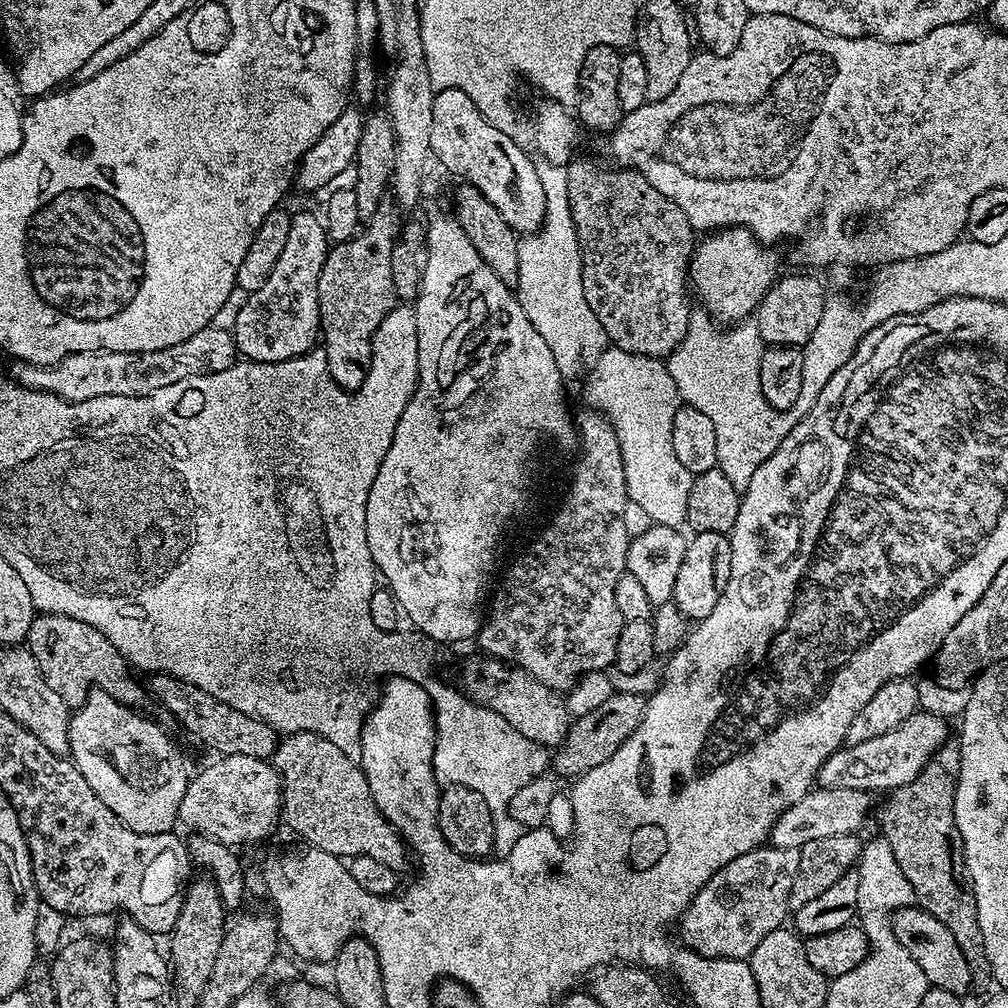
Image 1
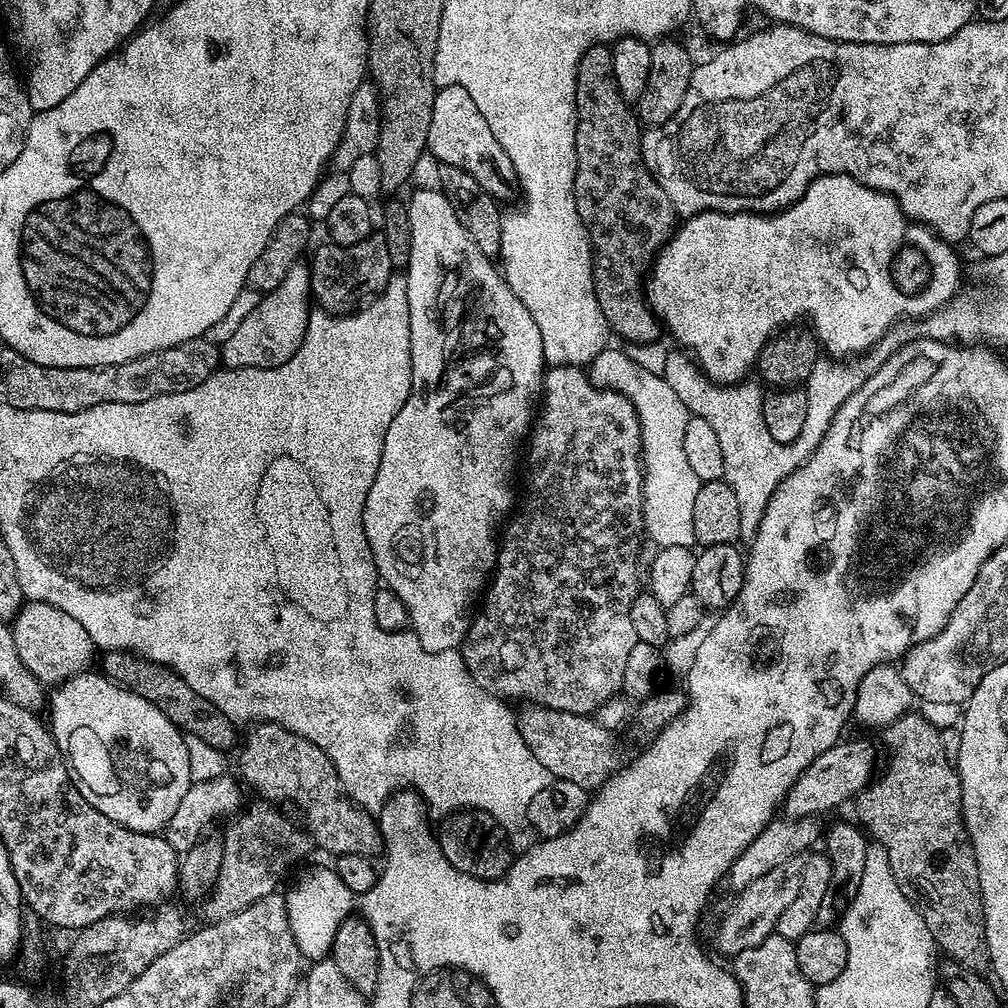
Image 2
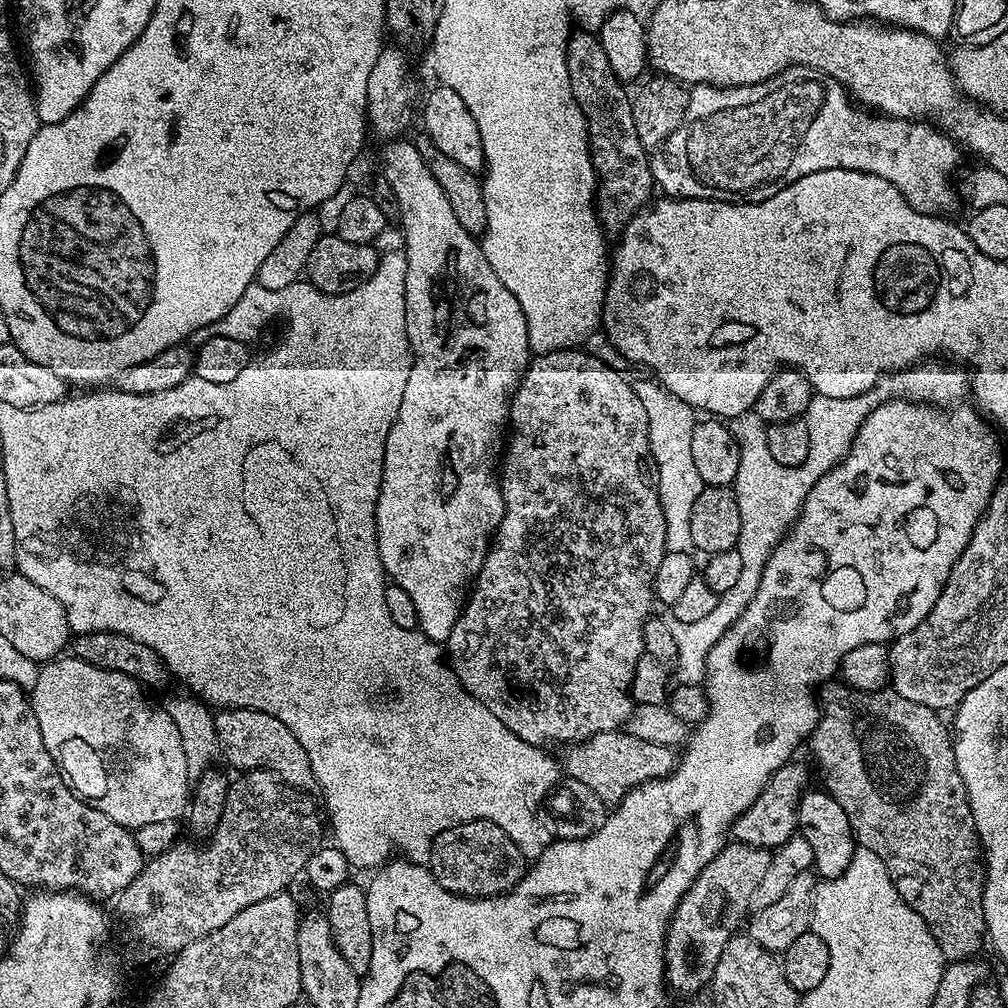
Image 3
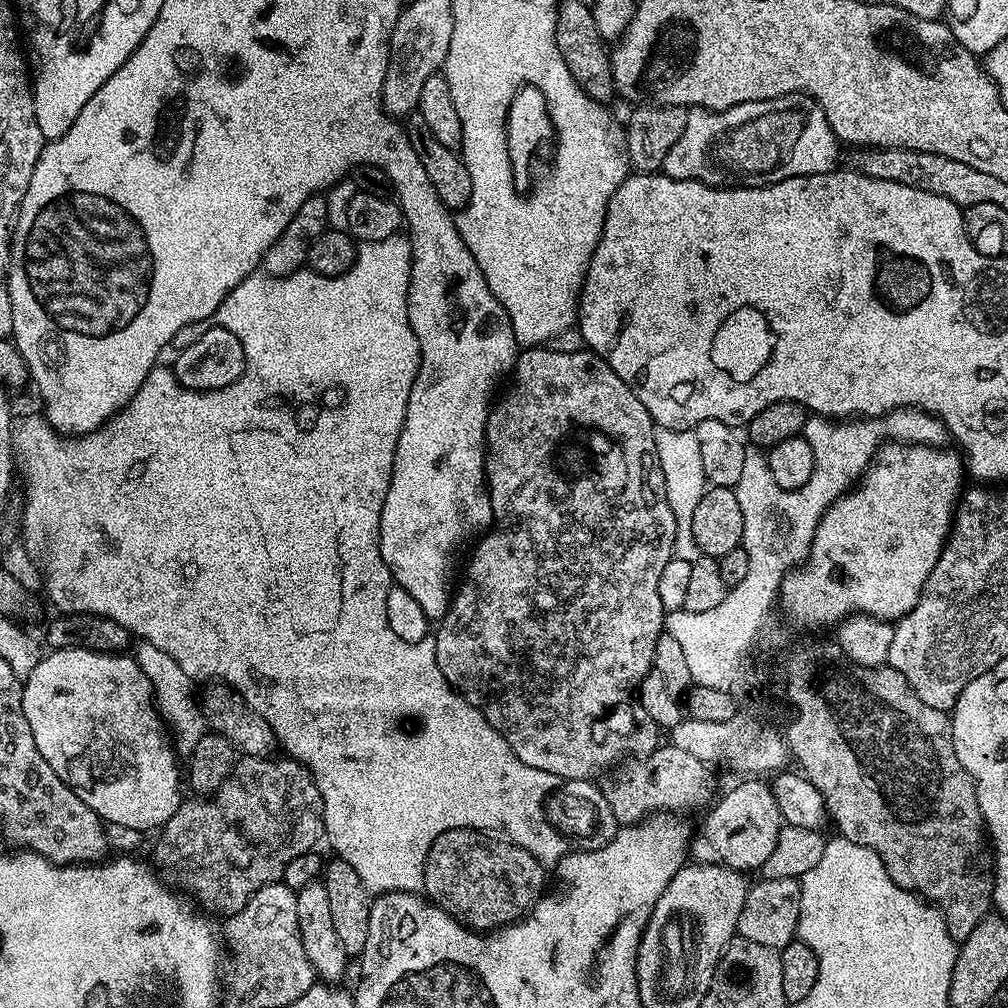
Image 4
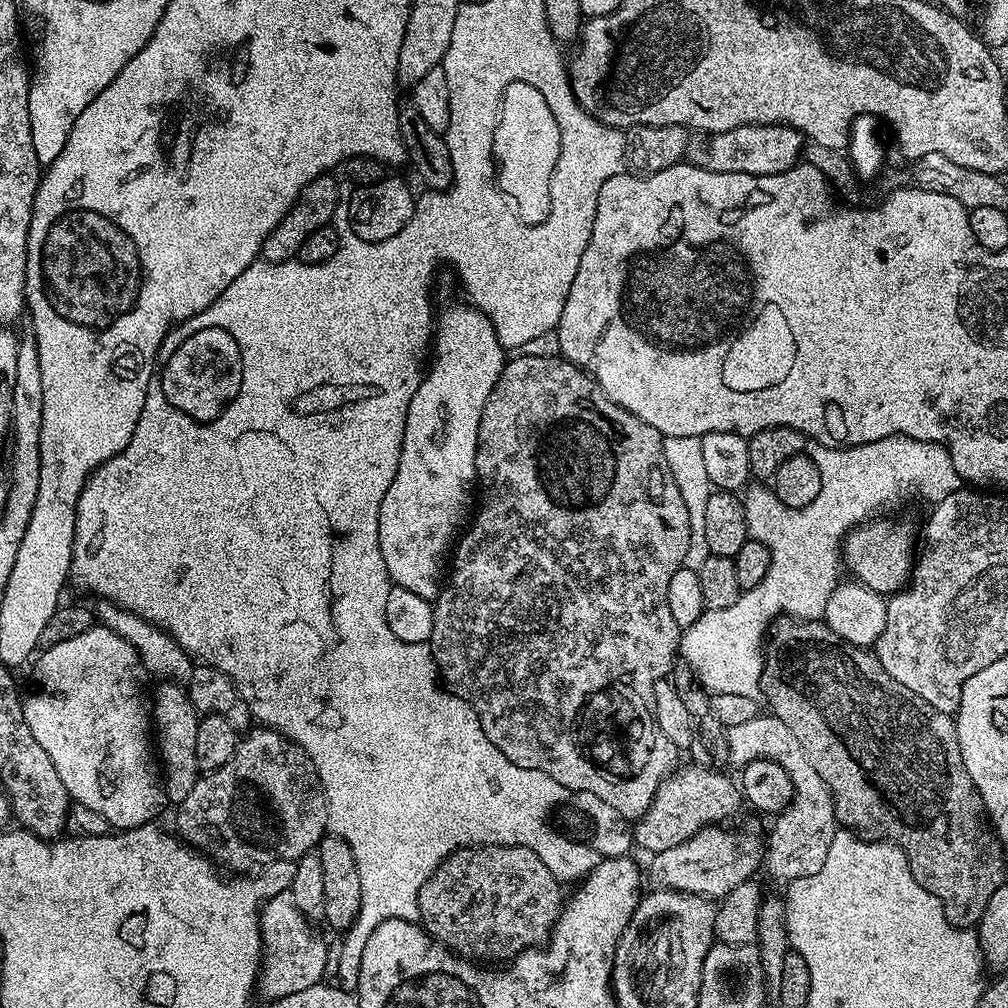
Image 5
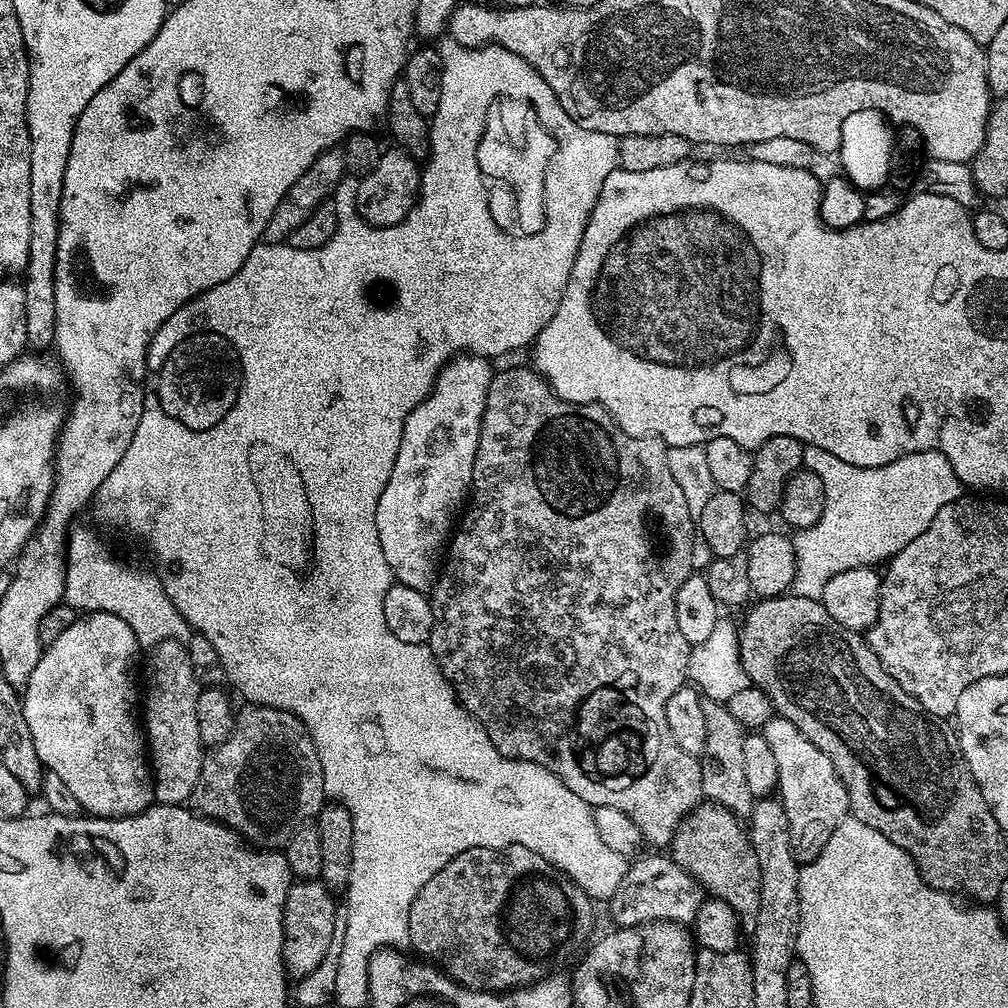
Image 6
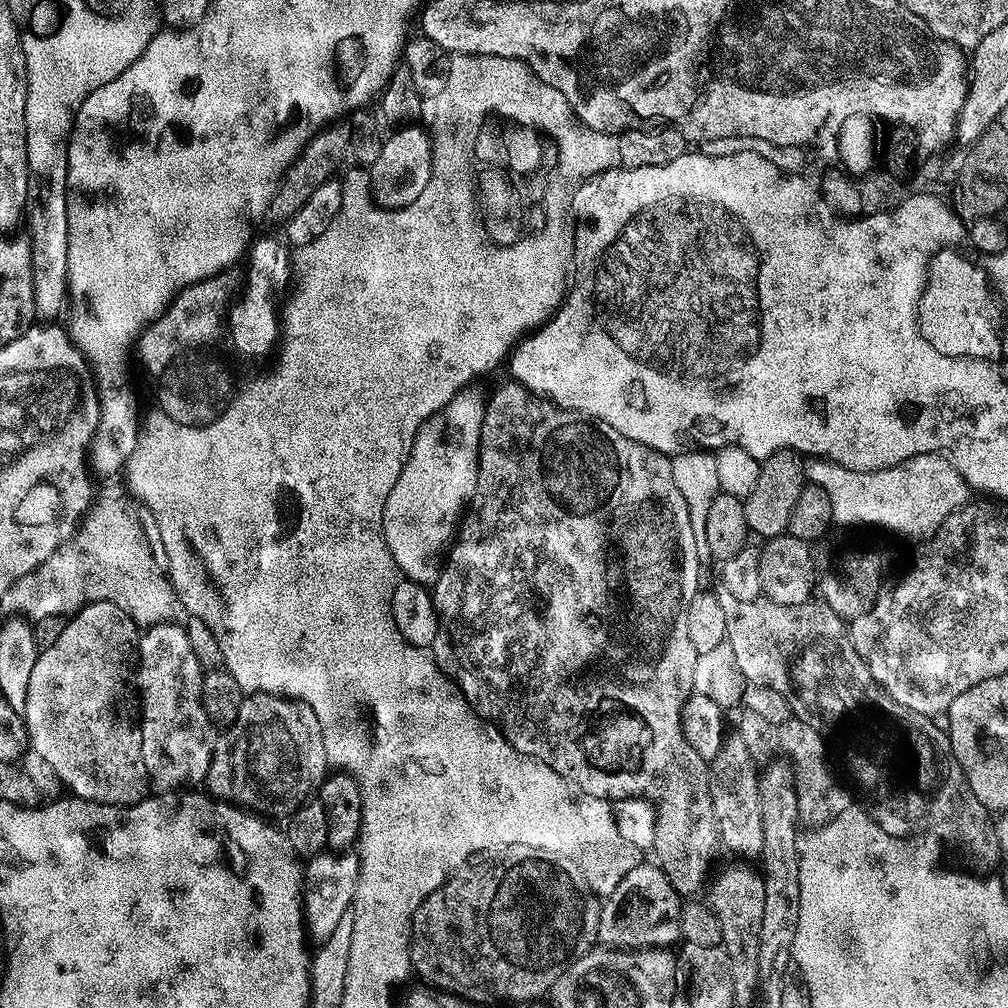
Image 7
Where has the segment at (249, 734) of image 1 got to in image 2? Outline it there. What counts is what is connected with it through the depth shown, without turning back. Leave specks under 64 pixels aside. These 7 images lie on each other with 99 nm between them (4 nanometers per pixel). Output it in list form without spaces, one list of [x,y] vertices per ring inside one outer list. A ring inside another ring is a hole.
[[[105,651],[101,656],[103,658],[98,662],[101,664],[100,670],[109,680],[153,703],[185,735],[200,738],[202,742],[207,742],[220,751],[229,751],[228,748],[234,742],[233,721],[226,718],[212,702],[207,702],[206,698],[195,693],[178,673],[164,664],[154,663],[153,660],[128,651]]]

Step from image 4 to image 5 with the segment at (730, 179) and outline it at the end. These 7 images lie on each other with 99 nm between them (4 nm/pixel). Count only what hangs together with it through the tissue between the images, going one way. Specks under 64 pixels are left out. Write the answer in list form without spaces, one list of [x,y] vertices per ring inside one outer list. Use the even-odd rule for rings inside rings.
[[[743,124],[729,132],[700,134],[689,139],[687,163],[702,170],[734,174],[778,174],[794,167],[801,159],[805,137],[788,124]]]

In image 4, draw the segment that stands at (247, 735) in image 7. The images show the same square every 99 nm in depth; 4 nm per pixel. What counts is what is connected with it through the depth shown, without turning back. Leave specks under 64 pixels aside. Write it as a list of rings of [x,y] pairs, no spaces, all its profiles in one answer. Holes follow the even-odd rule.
[[[275,755],[237,759],[230,778],[222,782],[214,795],[185,799],[163,828],[159,829],[155,867],[161,873],[168,872],[167,879],[177,889],[185,888],[180,890],[209,913],[231,914],[242,910],[242,906],[246,906],[246,902],[250,902],[250,898],[262,890],[262,886],[283,881],[286,866],[290,866],[294,858],[302,858],[302,854],[313,851],[316,843],[325,839],[324,803],[312,771],[297,760],[276,759]]]

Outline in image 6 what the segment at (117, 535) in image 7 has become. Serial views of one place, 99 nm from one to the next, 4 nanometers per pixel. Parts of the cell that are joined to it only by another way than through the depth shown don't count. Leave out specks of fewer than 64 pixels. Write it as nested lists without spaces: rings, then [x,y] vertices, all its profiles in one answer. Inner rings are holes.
[[[79,524],[75,525],[68,535],[64,569],[64,600],[69,607],[84,614],[109,612],[122,618],[122,622],[126,622],[126,626],[130,626],[130,630],[134,630],[134,638],[144,650],[151,650],[157,644],[165,644],[167,640],[179,641],[180,635],[184,631],[189,631],[190,628],[182,618],[178,606],[174,606],[174,602],[170,602],[170,598],[155,571],[143,572],[136,566],[118,560],[110,554],[92,529],[79,526]]]

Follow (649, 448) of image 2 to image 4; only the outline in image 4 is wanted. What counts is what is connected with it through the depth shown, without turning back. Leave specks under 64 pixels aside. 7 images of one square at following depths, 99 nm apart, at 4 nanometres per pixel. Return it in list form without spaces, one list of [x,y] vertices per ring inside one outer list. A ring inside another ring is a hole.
[[[662,428],[656,430],[656,449],[658,462],[662,466],[662,478],[666,478],[666,502],[674,510],[676,537],[674,538],[673,557],[693,564],[701,554],[698,542],[694,542],[694,510],[702,502],[702,494],[709,487],[706,470],[702,470],[702,453],[698,447],[695,431],[687,428]]]

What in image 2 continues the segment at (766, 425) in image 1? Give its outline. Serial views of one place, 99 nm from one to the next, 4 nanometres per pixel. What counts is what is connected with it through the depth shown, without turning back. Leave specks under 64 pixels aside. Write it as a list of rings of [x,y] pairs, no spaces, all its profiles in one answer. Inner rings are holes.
[[[675,351],[664,360],[663,378],[670,382],[670,390],[682,398],[689,413],[710,422],[714,434],[718,434],[718,443],[722,445],[722,458],[718,464],[724,467],[722,478],[738,497],[740,535],[751,538],[762,522],[766,506],[772,502],[774,490],[795,468],[810,458],[808,448],[791,448],[789,444],[774,442],[770,430],[766,430],[764,396],[760,392],[761,385],[755,379],[721,386],[709,380],[683,351]]]

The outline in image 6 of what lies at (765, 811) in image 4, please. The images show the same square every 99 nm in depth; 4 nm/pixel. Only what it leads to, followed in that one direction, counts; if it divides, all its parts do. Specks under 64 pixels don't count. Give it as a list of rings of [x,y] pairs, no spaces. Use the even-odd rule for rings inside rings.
[[[652,854],[633,859],[622,878],[619,890],[610,897],[613,925],[633,928],[650,920],[672,920],[675,924],[691,925],[697,910],[705,902],[706,893],[695,877],[675,864],[668,854]]]

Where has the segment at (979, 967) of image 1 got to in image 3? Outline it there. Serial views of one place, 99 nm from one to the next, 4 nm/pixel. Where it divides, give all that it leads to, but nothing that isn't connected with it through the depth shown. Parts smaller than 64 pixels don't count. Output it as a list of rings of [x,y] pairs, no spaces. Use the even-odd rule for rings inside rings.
[[[828,682],[819,689],[818,692],[818,707],[820,709],[820,721],[816,723],[816,728],[812,731],[810,737],[810,745],[812,744],[812,752],[816,755],[818,763],[824,767],[824,784],[823,787],[834,798],[834,802],[838,802],[838,806],[842,806],[842,811],[846,813],[846,818],[850,818],[850,830],[852,831],[852,837],[855,838],[857,845],[866,850],[870,850],[874,854],[878,854],[878,858],[882,858],[882,862],[886,866],[886,870],[890,874],[890,878],[894,882],[894,886],[898,890],[898,894],[902,897],[907,904],[912,907],[915,912],[921,916],[926,922],[926,926],[930,930],[930,934],[934,934],[934,942],[938,942],[938,946],[942,950],[945,961],[951,962],[954,960],[970,960],[981,955],[980,947],[985,947],[986,944],[986,929],[984,927],[984,873],[986,871],[986,865],[984,862],[984,854],[980,847],[980,839],[976,833],[976,827],[974,826],[974,814],[970,810],[970,802],[968,801],[968,795],[966,794],[966,782],[962,782],[962,774],[958,774],[958,762],[954,758],[954,746],[952,741],[954,739],[953,733],[944,725],[944,720],[939,711],[930,706],[918,706],[918,702],[910,702],[910,698],[902,698],[902,694],[898,694],[895,690],[881,690],[879,692],[861,692],[860,689],[849,686],[847,683],[839,682],[840,684],[832,684],[836,682]]]

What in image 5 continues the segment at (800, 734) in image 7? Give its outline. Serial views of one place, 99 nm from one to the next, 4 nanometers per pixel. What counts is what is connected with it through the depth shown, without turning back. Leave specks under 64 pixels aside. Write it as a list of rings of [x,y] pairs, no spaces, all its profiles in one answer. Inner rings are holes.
[[[757,714],[750,718],[750,722],[727,729],[726,756],[736,766],[743,766],[759,758],[778,762],[778,766],[786,770],[792,783],[792,800],[786,809],[788,832],[772,832],[766,836],[766,868],[768,864],[773,878],[783,882],[818,874],[818,870],[822,870],[822,862],[826,862],[830,842],[834,842],[834,834],[838,831],[836,811],[826,782],[822,782],[818,770],[810,766],[810,758],[806,758],[798,738],[794,738],[786,722],[771,714]]]

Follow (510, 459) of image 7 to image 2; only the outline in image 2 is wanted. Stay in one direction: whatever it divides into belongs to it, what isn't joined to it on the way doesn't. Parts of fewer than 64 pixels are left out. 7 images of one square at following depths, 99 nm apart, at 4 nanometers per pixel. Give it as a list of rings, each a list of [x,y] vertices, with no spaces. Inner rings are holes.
[[[553,364],[544,374],[542,399],[526,440],[526,448],[527,444],[528,485],[524,488],[524,505],[521,506],[520,513],[518,508],[503,529],[496,554],[496,567],[483,593],[482,603],[479,605],[480,613],[471,617],[468,633],[465,634],[464,643],[458,651],[468,668],[469,677],[483,692],[505,702],[524,700],[520,702],[531,702],[544,708],[557,708],[563,712],[586,716],[595,713],[600,705],[613,699],[614,694],[623,689],[626,658],[630,658],[630,650],[634,650],[637,641],[630,619],[630,606],[642,584],[641,573],[640,576],[636,573],[636,567],[640,564],[640,536],[642,540],[645,535],[644,466],[640,455],[638,414],[630,398],[618,394],[612,388],[598,387],[592,383],[591,375],[583,367],[575,364]]]

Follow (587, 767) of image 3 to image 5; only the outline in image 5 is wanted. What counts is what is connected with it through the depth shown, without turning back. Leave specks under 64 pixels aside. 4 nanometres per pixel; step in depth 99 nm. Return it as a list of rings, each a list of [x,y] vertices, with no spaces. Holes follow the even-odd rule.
[[[688,762],[688,765],[677,767],[671,776],[660,781],[652,805],[646,814],[635,821],[634,840],[644,847],[648,854],[662,850],[670,850],[670,846],[678,846],[678,842],[686,842],[698,830],[709,826],[720,826],[728,820],[742,805],[742,793],[737,781],[722,773],[715,767]]]

